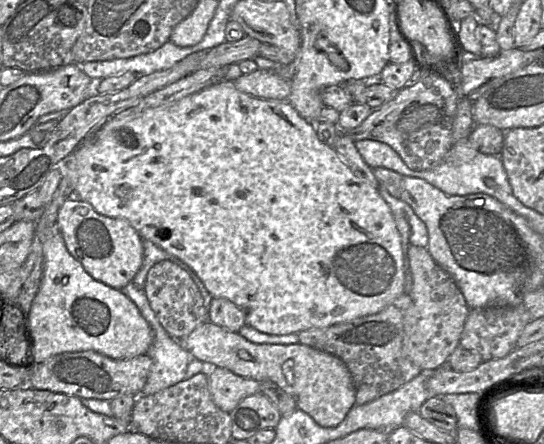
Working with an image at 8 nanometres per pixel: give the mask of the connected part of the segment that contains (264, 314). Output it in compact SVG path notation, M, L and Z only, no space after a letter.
M223 79L170 105L148 109L135 118L110 117L103 125L84 138L73 152L61 160L57 168L60 170L62 178L67 178L72 184L74 198L90 203L94 210L101 215L126 220L138 232L142 240L154 243L162 250L185 262L200 278L212 297L226 298L242 308L245 312L245 323L260 332L271 335L287 335L310 328L325 328L334 324L349 322L358 317L378 313L404 293L405 271L400 234L388 204L377 189L354 175L334 148L325 145L318 139L315 123L303 119L287 101L263 99L240 92L235 88L233 81Z

